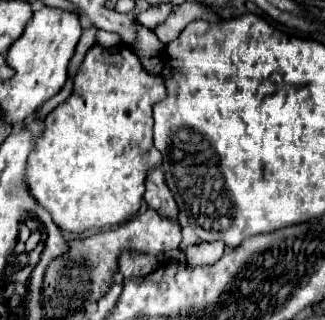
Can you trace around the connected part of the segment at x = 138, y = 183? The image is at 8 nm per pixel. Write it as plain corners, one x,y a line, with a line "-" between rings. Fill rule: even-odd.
95,44
87,52
73,80
73,94
45,118
45,132
29,154
27,166
31,194
51,212
53,222
61,230
79,234
85,230
121,226
137,214
145,194
145,174
163,164
161,154
153,146
151,130
151,110
161,98
165,98
165,78
149,74
131,48
103,48
101,44

